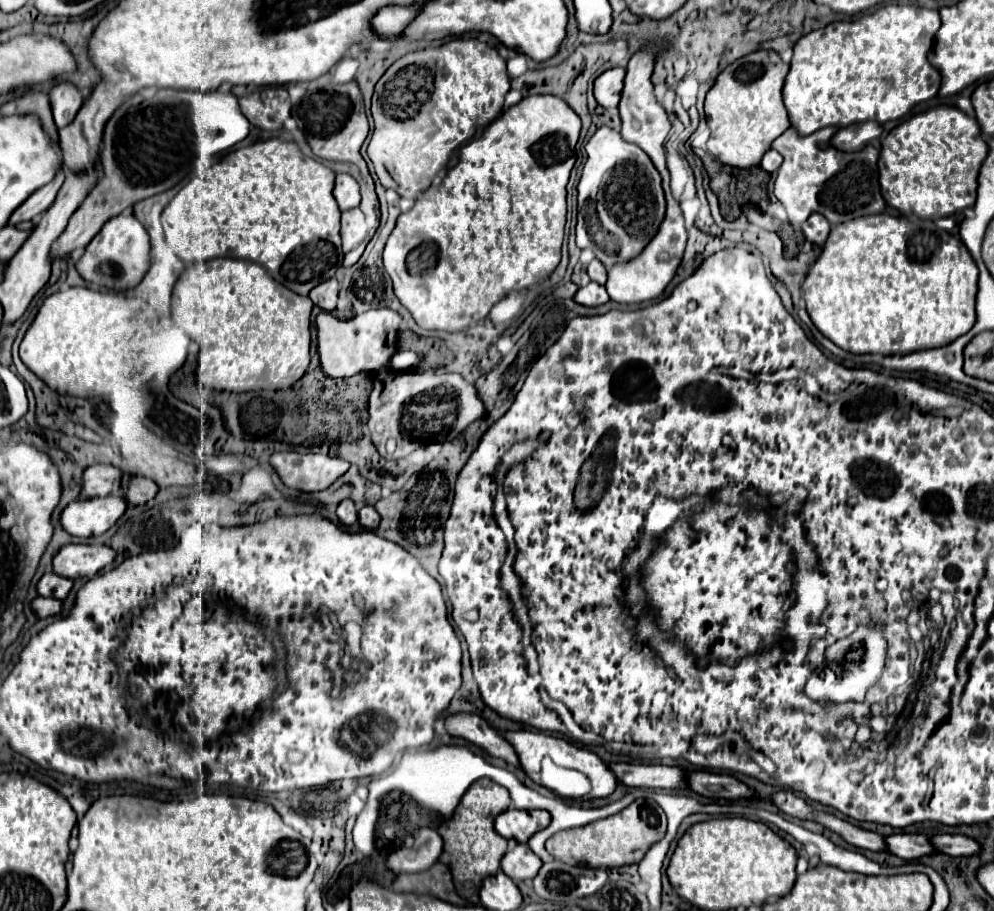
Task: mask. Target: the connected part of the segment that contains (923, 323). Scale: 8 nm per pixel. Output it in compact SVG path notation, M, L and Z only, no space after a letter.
M877 213L877 215L865 215L857 217L853 221L845 221L841 225L831 227L829 239L823 247L823 253L815 261L815 265L809 269L801 289L803 289L803 299L807 303L807 313L815 327L831 339L837 347L849 351L849 353L881 353L881 355L905 355L913 351L921 351L927 347L943 347L957 337L961 337L965 331L969 331L975 323L975 293L977 293L977 265L965 245L955 239L951 233L945 229L939 229L931 219L909 219L909 217L893 217L887 213Z

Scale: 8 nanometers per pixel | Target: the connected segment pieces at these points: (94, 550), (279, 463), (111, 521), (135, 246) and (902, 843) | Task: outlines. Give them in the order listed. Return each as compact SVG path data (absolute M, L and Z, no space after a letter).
M65 545L53 559L53 571L67 579L95 577L115 561L115 551L105 545Z
M273 453L271 465L287 487L305 493L323 491L331 487L351 467L343 459L319 453Z
M123 495L81 499L63 509L61 525L67 533L77 537L99 537L107 533L129 509L129 503Z
M117 215L113 221L107 221L87 245L83 257L77 261L77 271L83 279L97 283L107 289L131 289L135 287L149 269L149 235L145 227L135 217Z
M895 833L887 835L885 847L889 853L901 859L919 859L923 855L933 855L935 849L929 845L927 835L911 835L911 833Z

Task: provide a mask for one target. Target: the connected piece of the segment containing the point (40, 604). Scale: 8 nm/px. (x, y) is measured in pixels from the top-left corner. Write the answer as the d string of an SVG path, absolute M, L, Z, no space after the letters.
M37 597L33 601L33 609L39 617L53 617L63 611L63 603L59 599L47 599L47 597Z

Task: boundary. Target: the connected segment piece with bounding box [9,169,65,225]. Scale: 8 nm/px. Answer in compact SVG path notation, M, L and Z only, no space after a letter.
M59 169L55 179L43 187L39 187L9 219L9 225L17 225L21 221L31 221L35 217L39 217L41 213L45 213L49 209L49 205L55 201L57 191L63 187L65 183L65 171Z

